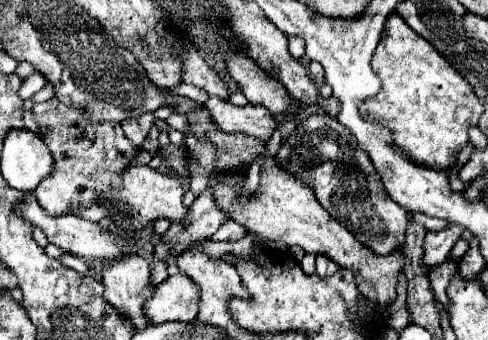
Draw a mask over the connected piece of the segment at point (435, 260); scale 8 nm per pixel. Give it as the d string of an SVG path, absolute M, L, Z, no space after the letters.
M449 223L445 231L441 233L427 233L425 235L425 243L423 243L423 259L421 259L421 265L423 265L423 273L425 277L429 277L429 271L435 267L435 265L441 265L451 247L455 245L455 241L459 239L463 227L461 225L455 225L455 223Z

